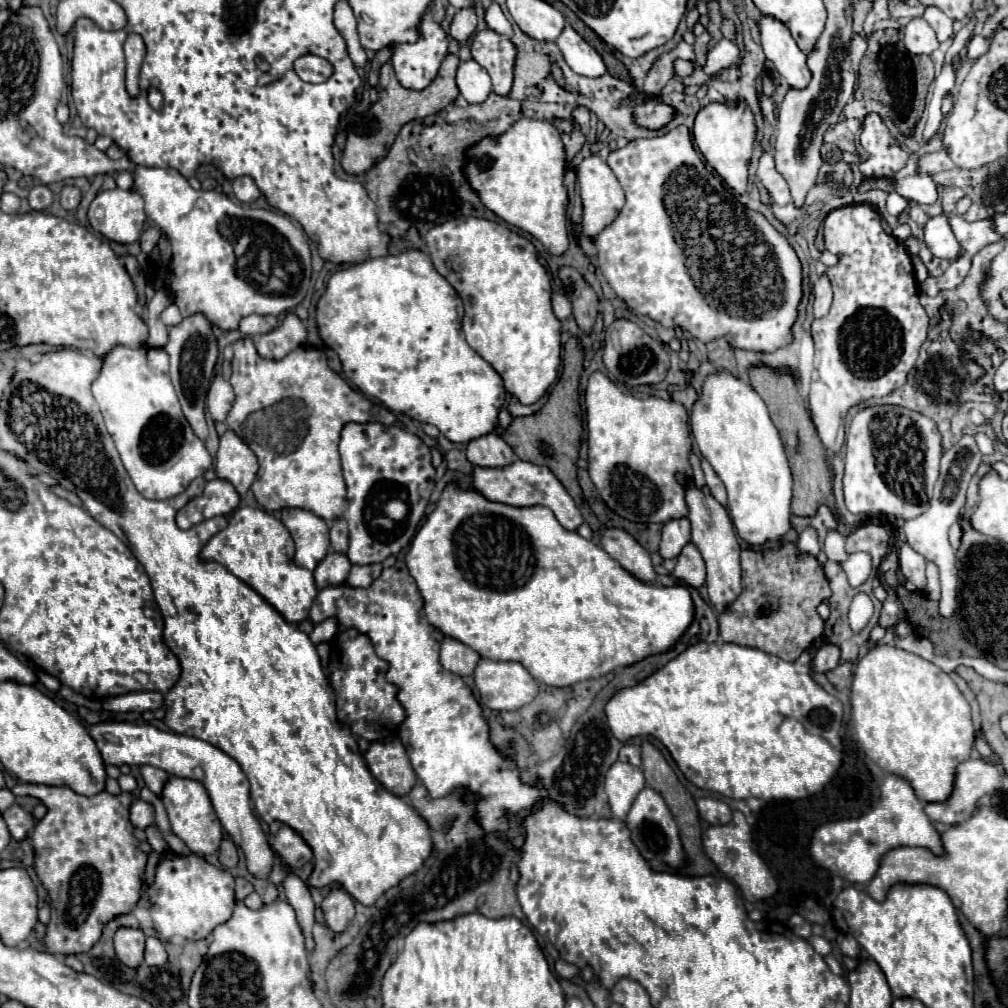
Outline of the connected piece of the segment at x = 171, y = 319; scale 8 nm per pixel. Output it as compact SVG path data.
M172 303L164 313L162 313L162 321L168 325L168 327L174 327L178 323L182 323L182 315L178 311L178 307Z

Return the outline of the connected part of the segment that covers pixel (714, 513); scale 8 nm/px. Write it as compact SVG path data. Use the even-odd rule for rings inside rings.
M690 487L686 489L686 503L688 503L688 519L692 523L692 543L698 547L698 551L704 557L706 563L706 571L708 571L708 579L706 579L706 587L708 587L708 597L712 607L722 613L728 605L732 605L742 587L740 587L740 545L732 527L732 521L728 517L728 511L708 493L708 489L696 489Z

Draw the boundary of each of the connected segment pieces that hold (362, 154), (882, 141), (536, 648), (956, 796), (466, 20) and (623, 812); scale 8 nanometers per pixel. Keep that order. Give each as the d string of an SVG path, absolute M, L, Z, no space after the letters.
M450 53L442 61L436 79L422 91L404 89L398 83L390 63L382 65L382 69L380 69L380 99L348 127L348 139L346 139L346 147L344 147L344 153L342 153L342 169L350 175L360 175L360 173L370 171L388 153L388 147L392 147L392 143L394 143L398 131L402 129L402 125L406 125L414 119L434 115L438 111L442 111L446 105L450 105L460 93L458 85L454 81L458 63L460 63L458 57Z
M868 113L862 121L860 145L866 159L856 161L860 173L868 179L892 179L900 169L906 167L910 155L900 147L898 139L890 133L888 125L878 113Z
M456 481L446 485L436 509L426 517L424 525L420 525L420 529L416 531L416 535L410 543L410 549L406 553L406 565L408 565L410 575L414 577L420 593L422 593L424 613L426 613L430 625L440 629L446 637L452 637L452 639L472 647L484 659L522 663L536 681L552 685L552 687L568 687L568 685L584 681L584 679L602 677L618 667L628 667L648 655L662 653L676 643L676 639L688 629L688 625L692 623L692 617L694 617L692 597L684 585L662 587L662 585L648 585L648 583L638 581L628 571L624 571L620 567L620 563L616 563L602 547L594 545L592 541L580 537L574 531L566 531L548 507L542 507L542 505L512 507L506 503L488 501L480 491L476 491L472 487L460 487Z
M968 759L956 771L956 787L948 801L928 803L926 813L932 821L964 823L976 809L982 795L992 795L1002 787L1000 765L984 759Z
M470 7L470 9L460 9L452 23L450 23L450 37L456 39L460 45L466 45L468 39L474 35L476 31L476 11Z
M616 761L606 773L606 795L614 817L626 819L634 799L646 787L640 767Z

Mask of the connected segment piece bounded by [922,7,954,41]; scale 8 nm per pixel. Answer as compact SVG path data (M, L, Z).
M926 7L922 17L932 25L932 29L938 35L938 41L946 41L946 37L954 35L952 33L952 19L946 13L942 13L938 7Z

